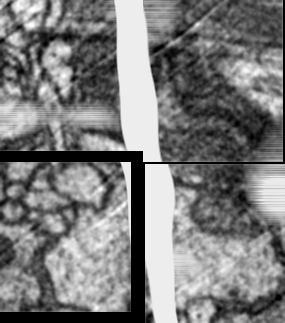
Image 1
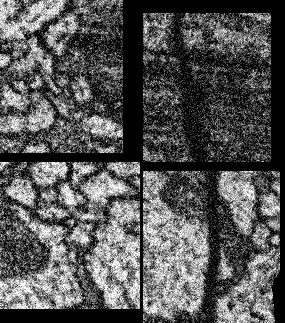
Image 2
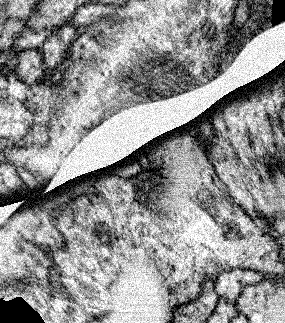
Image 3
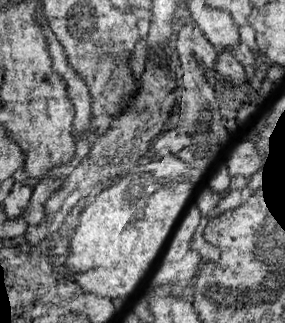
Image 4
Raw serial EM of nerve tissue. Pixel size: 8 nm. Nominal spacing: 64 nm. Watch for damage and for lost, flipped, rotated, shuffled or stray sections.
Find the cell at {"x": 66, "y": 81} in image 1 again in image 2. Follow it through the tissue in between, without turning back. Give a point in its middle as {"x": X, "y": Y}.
{"x": 57, "y": 37}

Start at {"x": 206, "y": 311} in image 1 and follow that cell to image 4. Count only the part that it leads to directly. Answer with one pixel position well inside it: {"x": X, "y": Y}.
{"x": 99, "y": 311}

